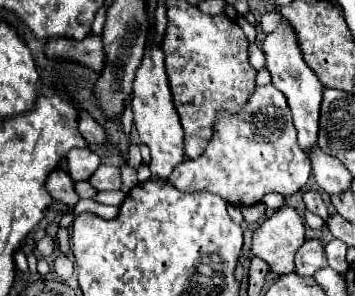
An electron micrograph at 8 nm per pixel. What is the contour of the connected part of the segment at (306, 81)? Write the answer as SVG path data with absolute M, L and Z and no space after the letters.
M286 18L280 20L280 26L274 32L266 34L266 38L262 42L262 52L266 56L266 70L272 76L272 84L278 90L282 90L282 94L288 100L288 106L290 106L290 112L292 112L292 118L294 118L294 126L298 130L298 144L306 150L306 146L316 144L320 102L322 102L324 86L316 78L316 74L310 70L310 66L304 62L296 32L294 32L294 28L290 26L290 22Z

